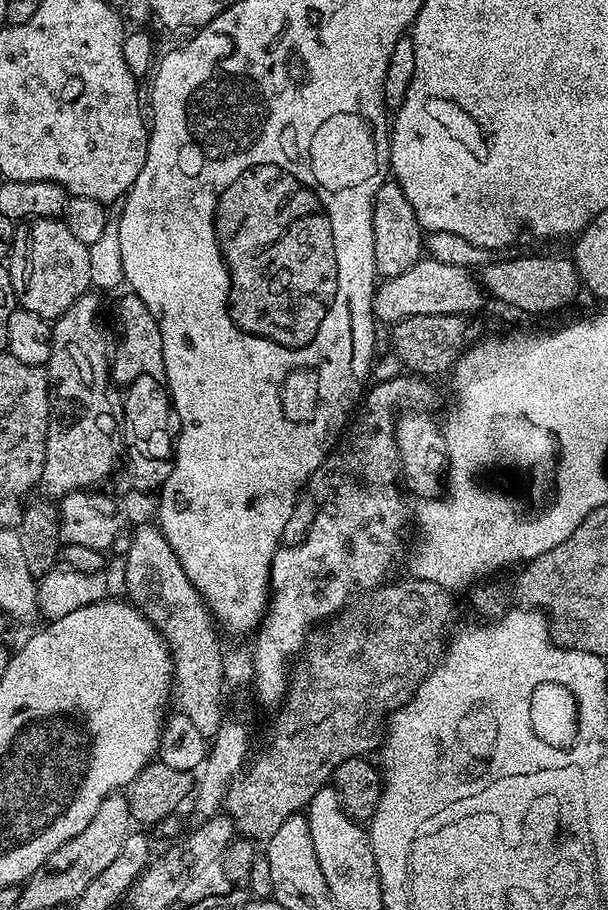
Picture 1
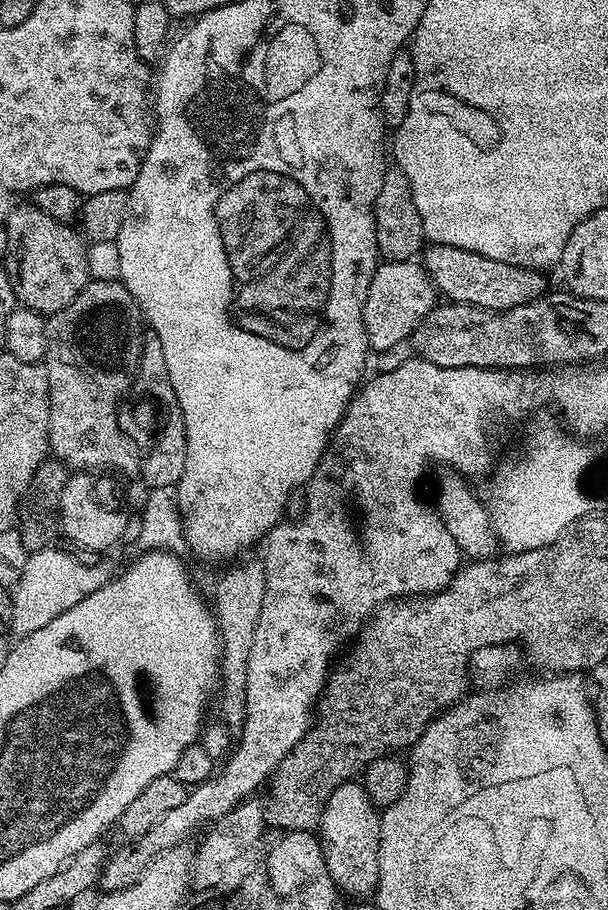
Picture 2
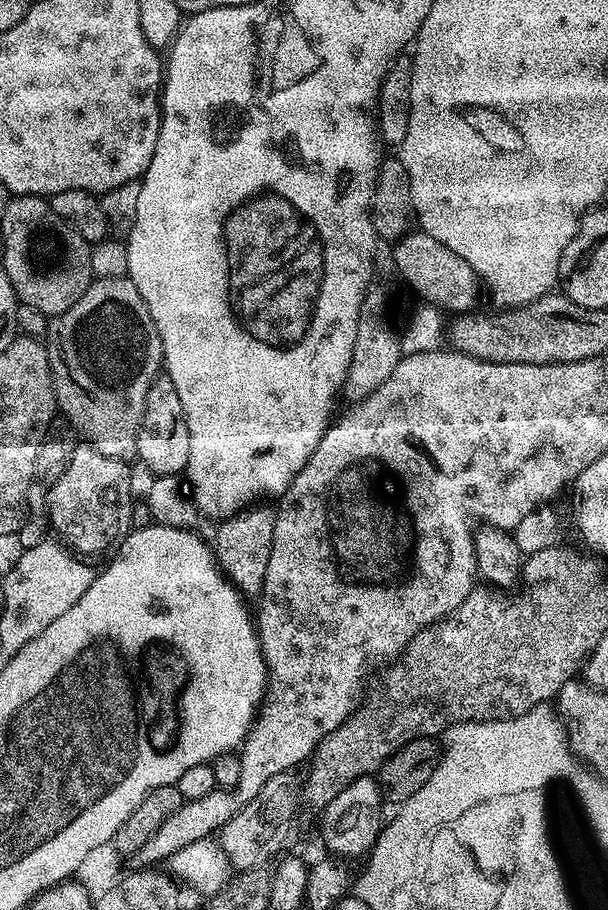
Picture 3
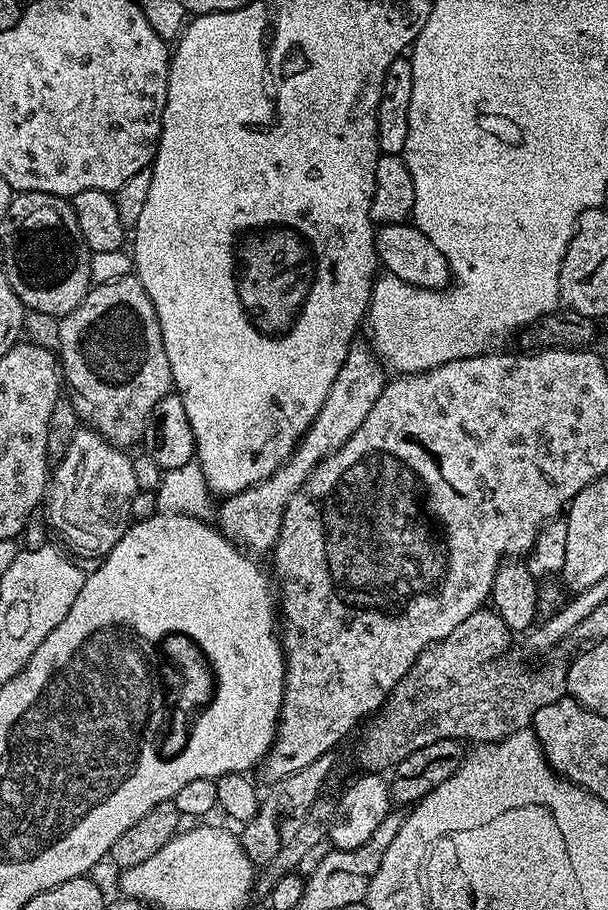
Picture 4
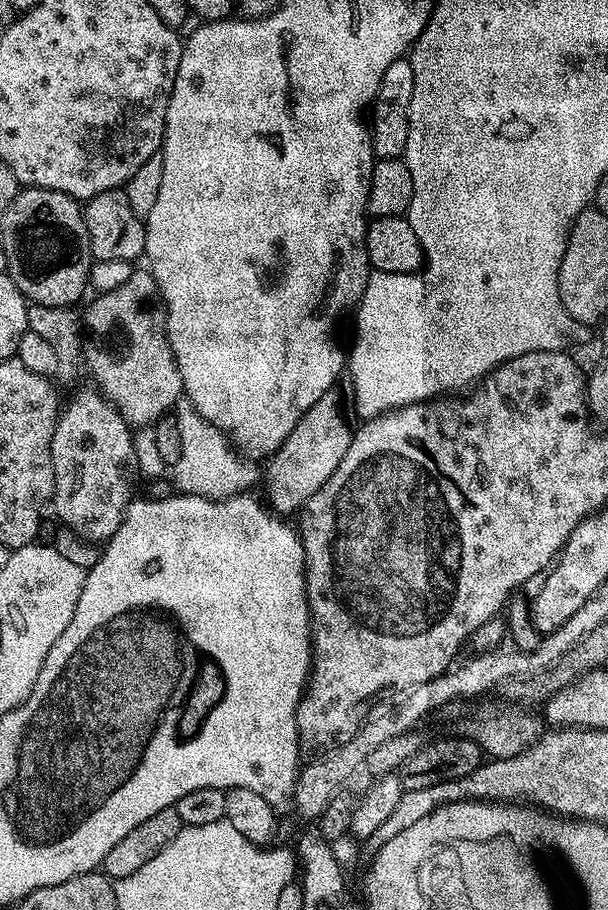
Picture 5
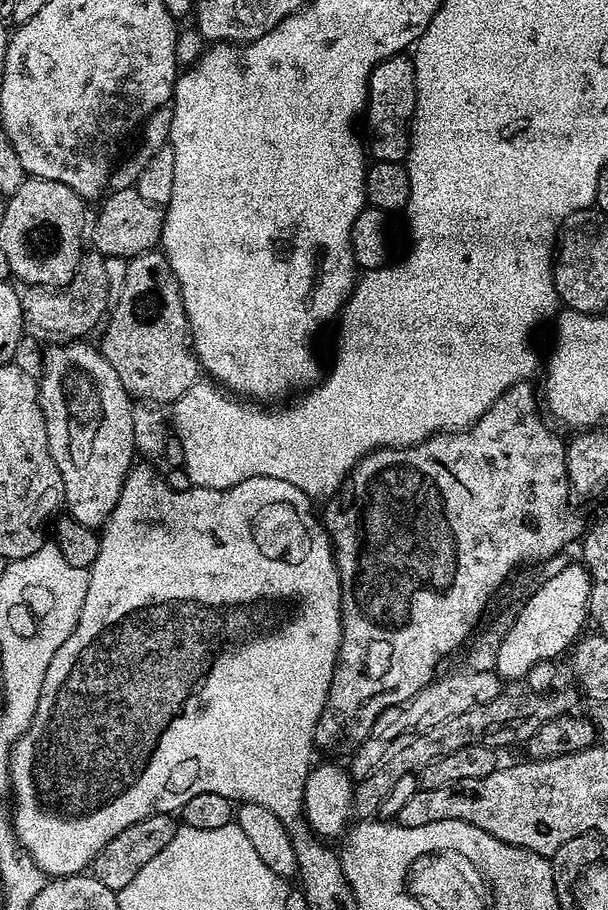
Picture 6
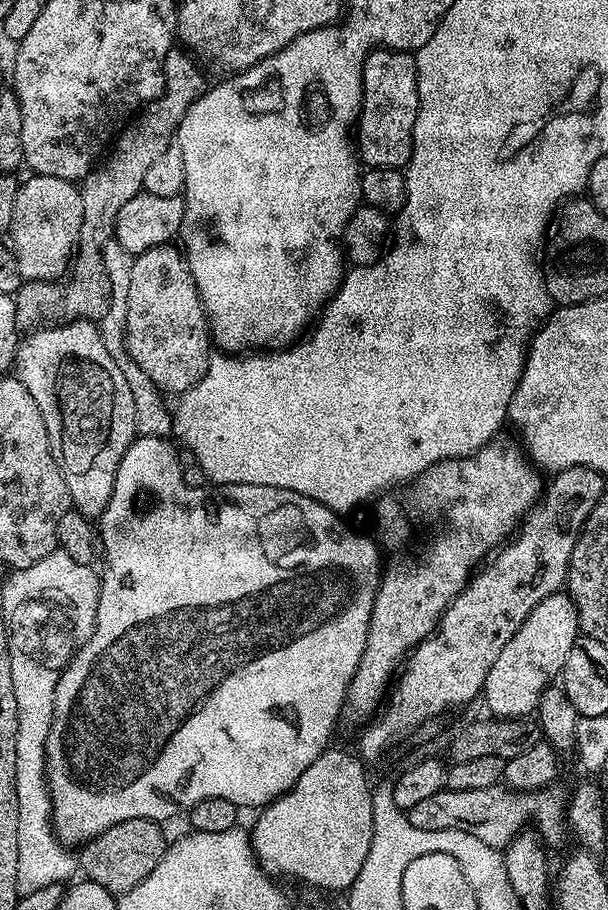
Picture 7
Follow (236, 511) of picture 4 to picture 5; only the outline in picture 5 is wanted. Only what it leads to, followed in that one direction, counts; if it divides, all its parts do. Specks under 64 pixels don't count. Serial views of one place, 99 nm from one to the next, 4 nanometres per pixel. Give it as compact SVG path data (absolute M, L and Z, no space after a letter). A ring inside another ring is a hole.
M328 403L313 406L271 457L266 500L272 511L281 517L291 517L291 512L296 514L303 509L305 502L323 486L326 478L338 470L338 462L342 462L350 446L353 429L344 425L339 406Z

